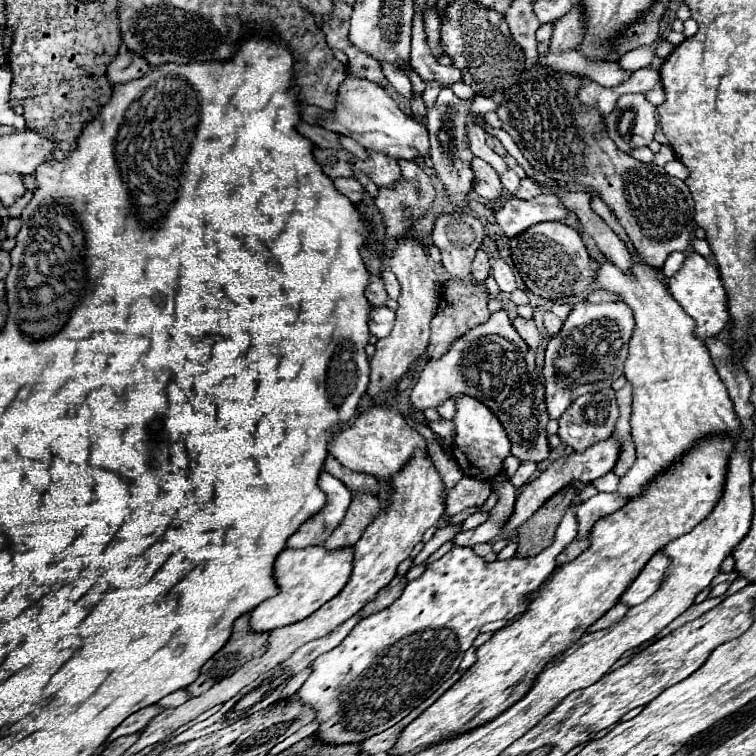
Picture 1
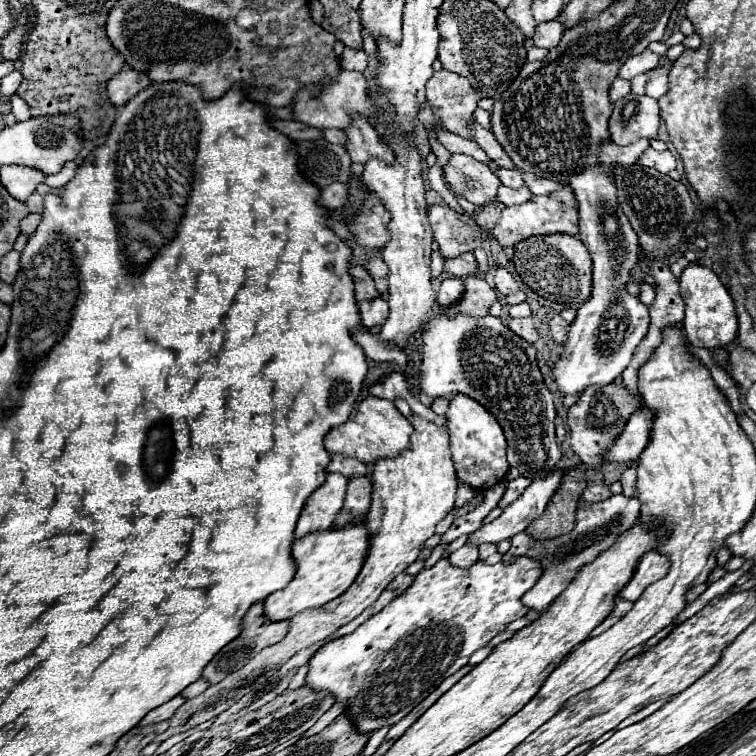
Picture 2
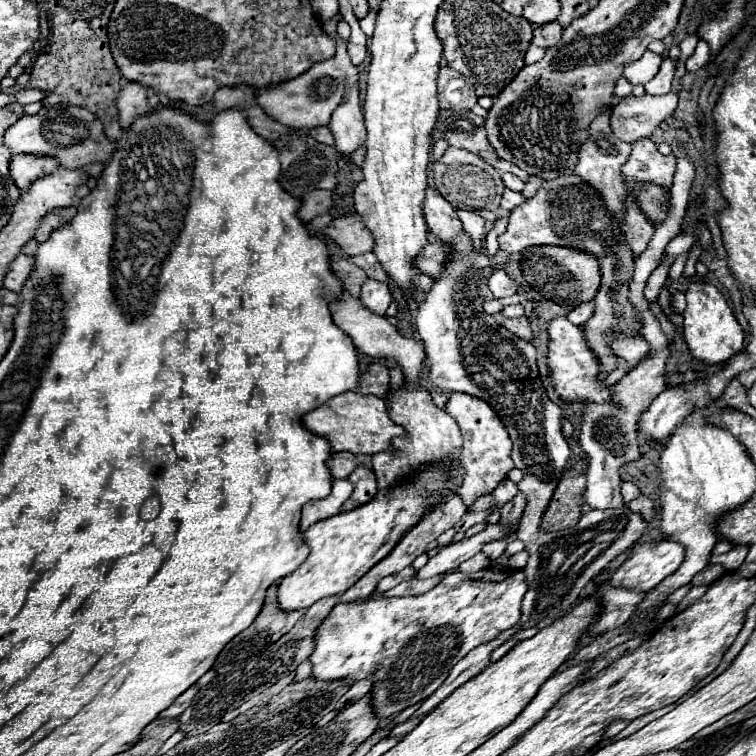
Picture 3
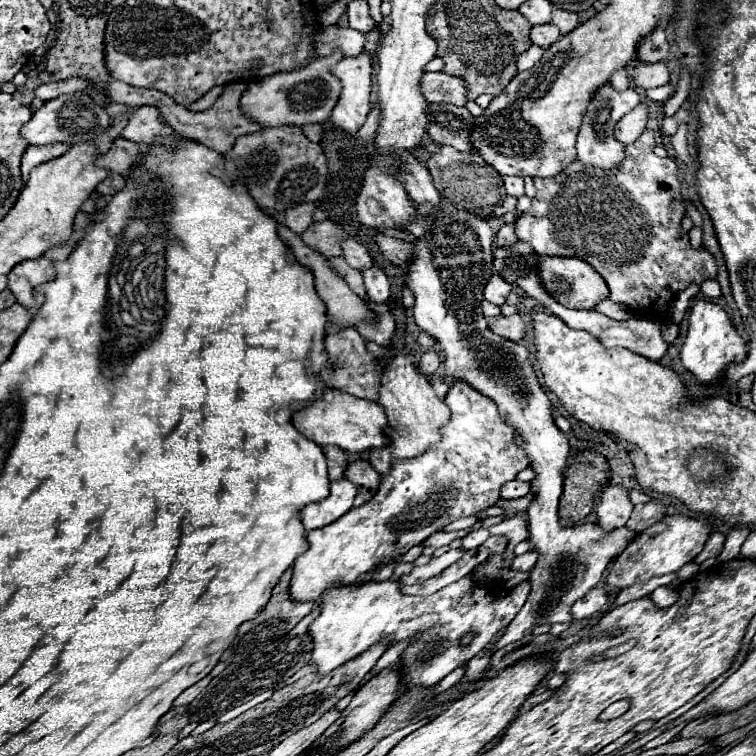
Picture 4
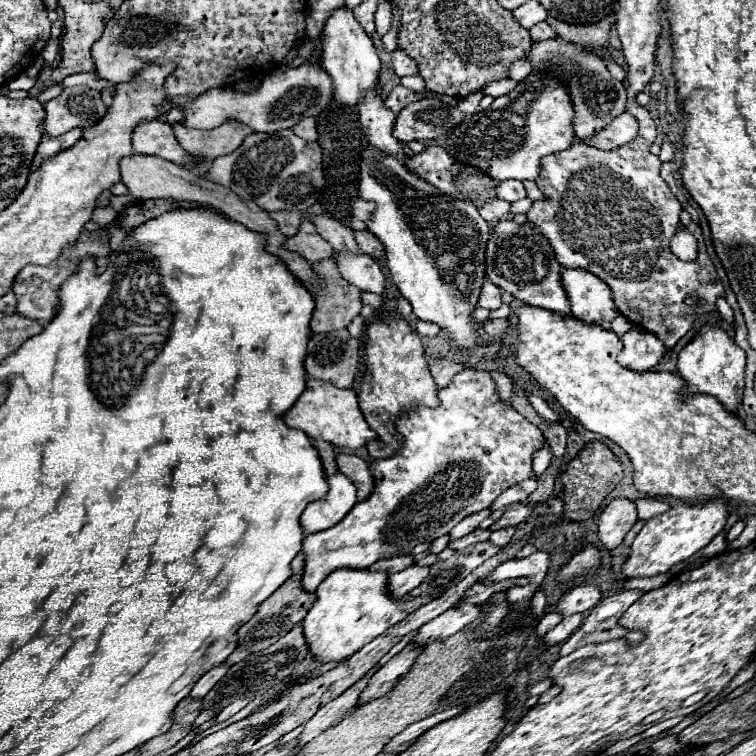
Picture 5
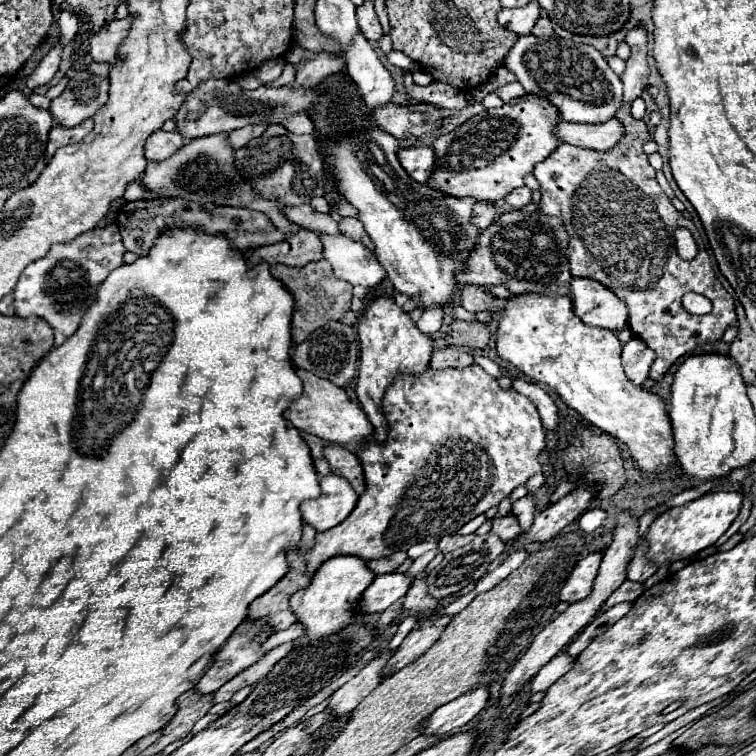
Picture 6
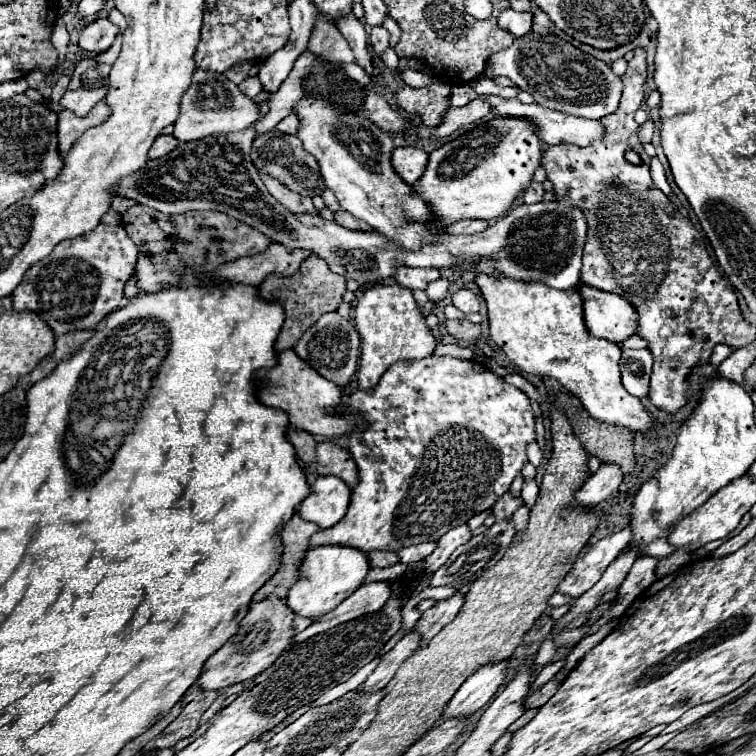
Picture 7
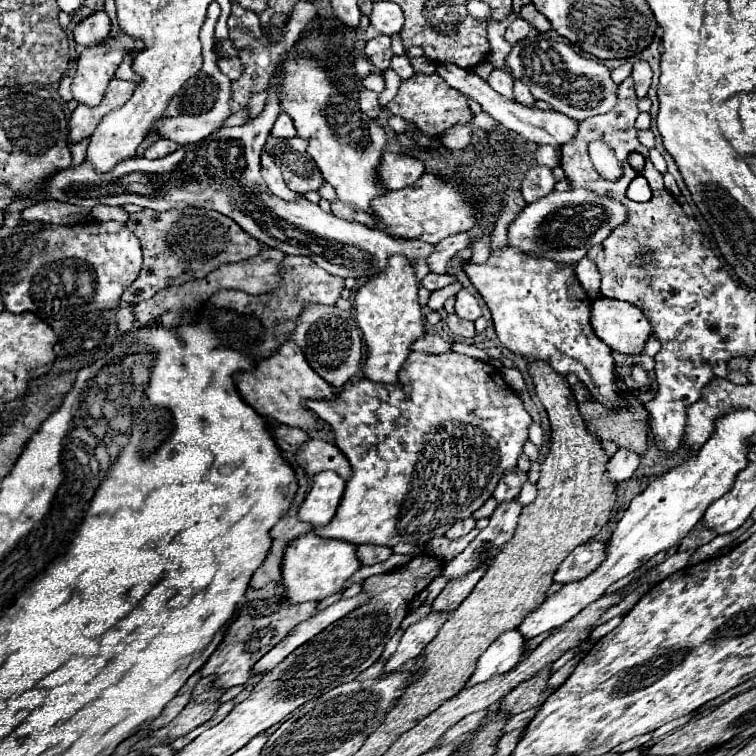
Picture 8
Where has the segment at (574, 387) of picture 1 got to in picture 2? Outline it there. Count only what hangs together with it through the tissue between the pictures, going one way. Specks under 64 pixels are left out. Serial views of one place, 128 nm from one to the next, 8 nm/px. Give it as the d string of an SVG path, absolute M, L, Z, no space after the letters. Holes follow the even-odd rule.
M648 138L628 146L616 146L612 140L606 140L600 144L598 164L588 166L582 174L570 178L570 186L578 200L580 240L586 244L594 262L594 288L592 296L580 306L576 320L570 324L568 342L564 344L564 352L554 366L554 378L562 394L576 394L592 384L614 382L624 372L634 348L648 332L648 306L626 290L632 268L638 264L636 258L640 258L640 246L636 232L632 230L626 214L620 210L612 174L616 166L636 164L638 156L648 146Z

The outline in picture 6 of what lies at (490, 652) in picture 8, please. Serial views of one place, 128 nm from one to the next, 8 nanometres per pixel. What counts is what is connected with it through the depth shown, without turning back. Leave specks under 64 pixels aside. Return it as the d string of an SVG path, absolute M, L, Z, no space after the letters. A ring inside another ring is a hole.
M480 686L462 694L460 698L440 706L422 726L424 734L446 734L454 728L468 724L488 702L488 686Z

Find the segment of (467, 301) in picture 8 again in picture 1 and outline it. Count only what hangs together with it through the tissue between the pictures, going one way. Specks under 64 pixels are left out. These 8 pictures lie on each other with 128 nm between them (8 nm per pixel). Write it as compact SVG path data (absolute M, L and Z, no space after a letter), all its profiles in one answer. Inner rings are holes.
M494 260L492 264L492 276L498 284L498 288L506 294L516 290L516 278L514 278L514 270L504 262L504 260Z

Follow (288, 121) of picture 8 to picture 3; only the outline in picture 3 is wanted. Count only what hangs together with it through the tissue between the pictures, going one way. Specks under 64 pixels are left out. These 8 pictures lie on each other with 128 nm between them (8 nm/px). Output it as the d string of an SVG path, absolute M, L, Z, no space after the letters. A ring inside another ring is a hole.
M320 126L320 128L312 128L310 130L310 136L320 142L320 144L328 144L328 146L334 146L334 136L330 132L328 126Z

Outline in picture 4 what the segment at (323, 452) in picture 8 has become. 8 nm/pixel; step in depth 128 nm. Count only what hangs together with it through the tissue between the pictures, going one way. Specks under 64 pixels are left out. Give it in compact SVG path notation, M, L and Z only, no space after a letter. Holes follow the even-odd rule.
M366 460L348 462L344 474L358 488L358 496L354 500L354 506L362 506L364 502L368 502L376 494L378 486L380 486L380 474Z

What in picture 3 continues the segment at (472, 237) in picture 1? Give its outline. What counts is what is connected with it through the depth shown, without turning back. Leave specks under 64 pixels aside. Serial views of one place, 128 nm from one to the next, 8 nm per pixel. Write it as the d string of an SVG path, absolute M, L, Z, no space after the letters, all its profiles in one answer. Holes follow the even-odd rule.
M430 188L426 190L424 200L424 218L434 236L438 236L442 242L450 242L456 234L462 232L462 222L456 216L456 210L446 202L438 190Z

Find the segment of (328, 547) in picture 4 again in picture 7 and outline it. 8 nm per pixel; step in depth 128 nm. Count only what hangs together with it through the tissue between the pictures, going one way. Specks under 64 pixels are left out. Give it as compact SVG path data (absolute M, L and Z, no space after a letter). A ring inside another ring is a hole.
M432 354L428 358L420 358L420 360L412 360L412 362L396 362L372 390L356 390L348 398L346 408L350 408L352 412L362 414L362 418L368 422L366 430L352 432L348 436L348 452L352 454L352 458L354 458L354 462L358 466L360 478L358 478L358 484L352 488L352 502L350 502L348 514L336 526L326 528L326 530L318 530L316 534L312 534L310 546L344 544L344 546L352 546L352 548L358 548L358 550L368 554L370 550L390 550L392 548L392 552L398 552L404 546L430 542L430 540L436 542L448 530L452 530L452 528L456 528L460 524L466 524L474 514L492 508L496 498L500 498L504 492L508 492L512 480L516 478L516 474L520 474L522 466L526 464L526 446L528 446L528 442L536 440L534 414L532 414L528 396L524 392L520 392L518 388L506 384L500 376L496 376L492 370L488 370L482 362L458 360L454 356L434 356Z

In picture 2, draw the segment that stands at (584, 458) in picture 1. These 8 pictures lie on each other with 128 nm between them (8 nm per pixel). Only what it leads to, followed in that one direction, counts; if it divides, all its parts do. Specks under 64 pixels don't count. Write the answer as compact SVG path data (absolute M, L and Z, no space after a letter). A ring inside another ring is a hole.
M642 408L630 416L622 436L608 450L606 460L608 462L636 460L644 452L644 446L648 446L648 430L652 430L652 410ZM560 470L542 480L536 478L514 504L504 508L500 518L496 518L490 524L482 524L476 532L472 532L468 538L468 544L480 546L486 542L502 542L502 540L510 540L514 534L526 530L530 522L534 522L536 518L542 516L552 494L560 486L560 480L562 480Z

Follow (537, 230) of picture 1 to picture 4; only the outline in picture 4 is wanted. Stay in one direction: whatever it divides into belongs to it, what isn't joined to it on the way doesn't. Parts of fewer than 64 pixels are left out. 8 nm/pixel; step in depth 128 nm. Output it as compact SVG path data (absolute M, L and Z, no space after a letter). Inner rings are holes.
M542 256L540 258L540 278L544 282L544 288L550 292L552 298L556 298L562 306L574 308L574 310L594 310L602 300L608 298L608 286L604 286L604 280L588 262L580 258L560 258L560 256Z

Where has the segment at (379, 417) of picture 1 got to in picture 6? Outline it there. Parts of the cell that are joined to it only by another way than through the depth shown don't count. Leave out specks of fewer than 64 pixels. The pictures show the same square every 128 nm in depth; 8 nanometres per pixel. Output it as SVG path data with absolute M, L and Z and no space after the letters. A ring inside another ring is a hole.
M296 368L296 374L300 376L300 380L304 382L304 390L302 396L290 404L284 412L284 416L300 430L300 432L308 432L314 434L322 440L328 440L332 444L348 444L348 442L362 442L364 438L372 436L374 428L368 422L364 410L360 410L360 406L356 402L352 402L348 398L348 394L344 392L344 388L316 376L316 374L308 374L306 370Z

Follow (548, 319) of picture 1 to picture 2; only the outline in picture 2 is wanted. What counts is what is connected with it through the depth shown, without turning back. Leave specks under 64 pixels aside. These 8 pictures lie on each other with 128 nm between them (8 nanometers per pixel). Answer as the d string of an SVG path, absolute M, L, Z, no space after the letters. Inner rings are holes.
M554 316L554 318L550 320L550 330L552 330L552 336L554 336L556 344L564 344L564 342L566 342L568 322L564 322L560 316Z

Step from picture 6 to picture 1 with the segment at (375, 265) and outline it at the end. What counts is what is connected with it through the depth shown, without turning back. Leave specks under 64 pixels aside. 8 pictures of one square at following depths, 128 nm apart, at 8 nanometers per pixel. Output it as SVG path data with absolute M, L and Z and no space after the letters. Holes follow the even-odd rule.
M372 306L370 308L370 320L368 320L370 332L378 338L384 338L390 334L392 326L394 326L394 312L386 306Z

